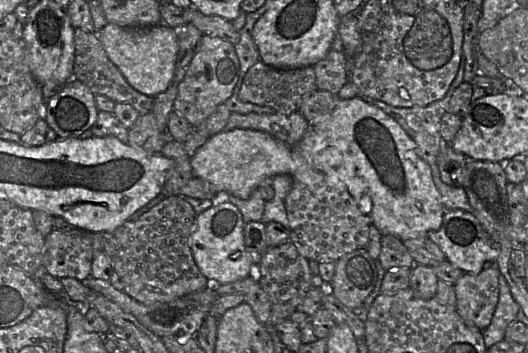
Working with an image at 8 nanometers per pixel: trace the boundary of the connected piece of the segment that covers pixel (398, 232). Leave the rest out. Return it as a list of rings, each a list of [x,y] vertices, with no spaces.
[[[361,97],[341,99],[330,117],[311,126],[296,145],[287,145],[262,131],[236,128],[211,136],[194,153],[190,164],[194,177],[208,182],[218,192],[227,192],[241,199],[248,199],[263,181],[276,175],[285,174],[293,178],[308,168],[334,175],[346,185],[350,195],[383,235],[391,234],[402,242],[427,236],[429,231],[439,229],[447,210],[434,183],[430,166],[418,155],[417,144],[392,117]]]

